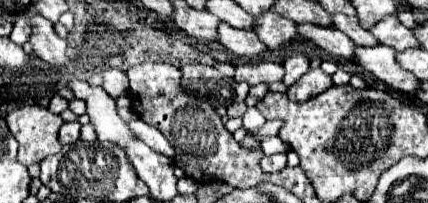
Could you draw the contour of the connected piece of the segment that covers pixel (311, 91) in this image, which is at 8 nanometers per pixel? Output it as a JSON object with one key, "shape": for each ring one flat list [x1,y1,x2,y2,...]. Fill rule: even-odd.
{"shape":[[308,70,296,84,288,88,288,98,294,102,304,102,308,98,314,98,328,90,332,86,332,76,318,70]]}

